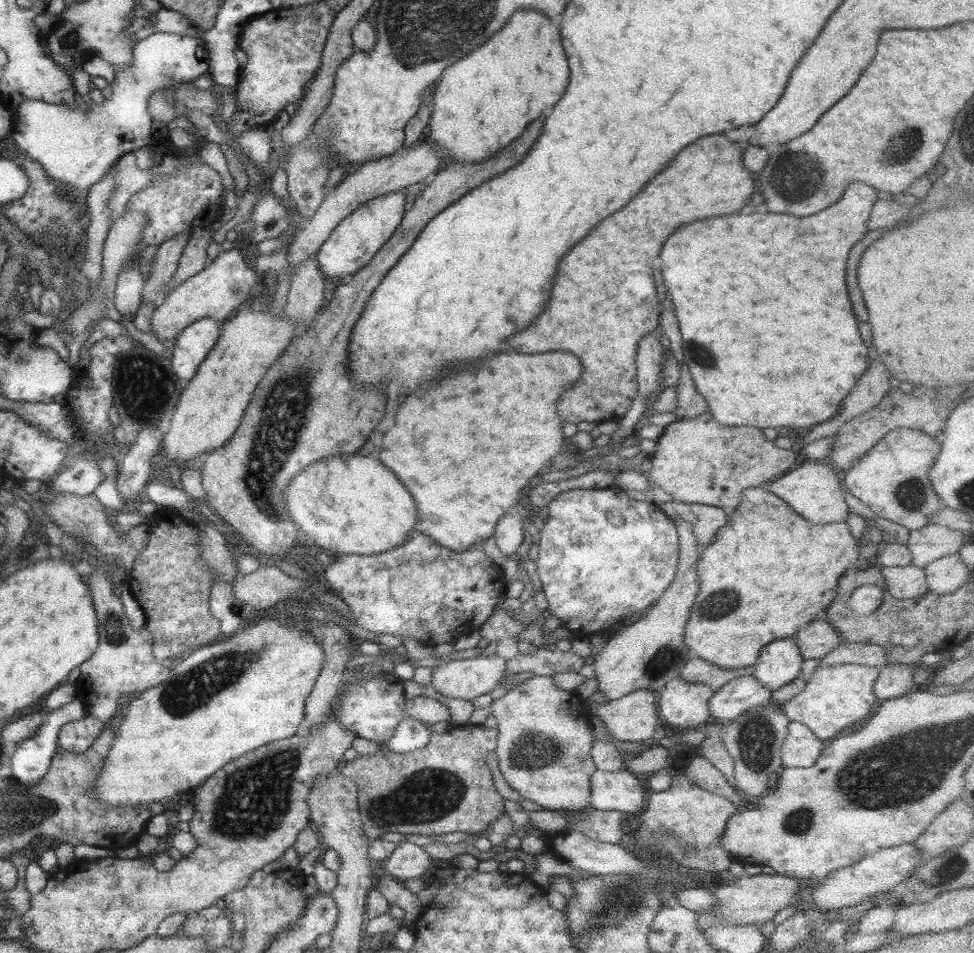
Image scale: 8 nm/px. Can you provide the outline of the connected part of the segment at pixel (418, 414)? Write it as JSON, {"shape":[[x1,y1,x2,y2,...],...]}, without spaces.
{"shape":[[506,350,498,356,484,360,482,364,468,364,464,370,440,380,438,384,424,386,422,390,426,390,426,392,422,392,418,396,414,392,414,396,406,398,396,412,394,428,390,428,382,440,384,448,380,450,380,462,384,466,388,466,400,478,400,482,408,488,408,492,414,496,416,506,418,506,418,516,420,516,420,520,414,528,424,532,426,536,432,537,438,544,456,552,464,552,468,547,477,546,484,539,492,537,496,531,499,517,504,516,512,506,518,504,518,498,522,496,522,490,526,488,530,478,534,478,544,466,548,468,548,462,551,462,554,456,561,451,560,448,569,441,565,434,562,434,562,422,558,418,556,404,558,404,562,392,572,388,580,380,580,376,582,376,580,360,568,352,546,352,546,354,528,356,528,354,518,354,514,350]]}

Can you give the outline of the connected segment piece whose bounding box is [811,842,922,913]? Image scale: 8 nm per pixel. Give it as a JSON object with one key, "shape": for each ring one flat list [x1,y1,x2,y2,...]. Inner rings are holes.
{"shape":[[912,842,896,848,879,848,852,865,832,870,826,880,820,882,820,887,812,893,814,902,811,906,819,911,833,913,840,908,860,904,877,892,887,892,899,883,903,883,912,876,915,868,921,865,920,862,922,855]]}

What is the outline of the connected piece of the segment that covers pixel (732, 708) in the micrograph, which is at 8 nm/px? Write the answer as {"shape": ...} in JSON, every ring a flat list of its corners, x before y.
{"shape":[[754,675,740,676,715,690,708,701,710,714,716,718,734,720,755,706,774,703,768,690]]}

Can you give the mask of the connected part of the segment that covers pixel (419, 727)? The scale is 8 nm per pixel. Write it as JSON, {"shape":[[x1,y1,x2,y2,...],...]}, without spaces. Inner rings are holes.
{"shape":[[409,716,397,724,394,736,384,747,397,754,405,754,422,749,430,741,430,726]]}

